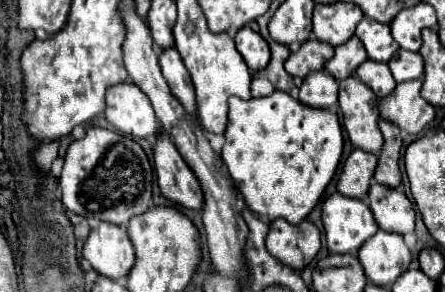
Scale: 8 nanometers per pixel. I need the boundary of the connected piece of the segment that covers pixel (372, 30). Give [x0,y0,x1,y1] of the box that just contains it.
[355,17,399,63]

